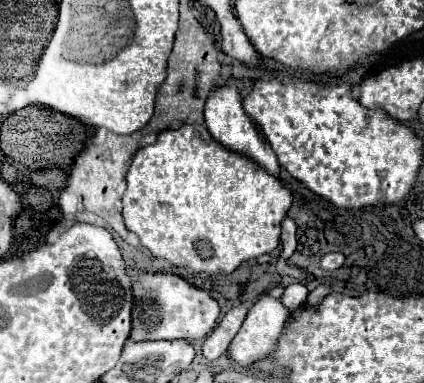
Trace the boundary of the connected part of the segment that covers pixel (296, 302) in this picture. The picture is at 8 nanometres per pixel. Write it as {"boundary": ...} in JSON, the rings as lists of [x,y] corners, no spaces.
{"boundary":[[[292,283],[292,285],[288,285],[286,289],[284,289],[284,293],[282,293],[282,303],[290,309],[290,311],[294,311],[296,307],[300,307],[300,305],[304,305],[306,303],[306,295],[308,295],[308,289],[306,289],[306,285],[304,283]]]}

